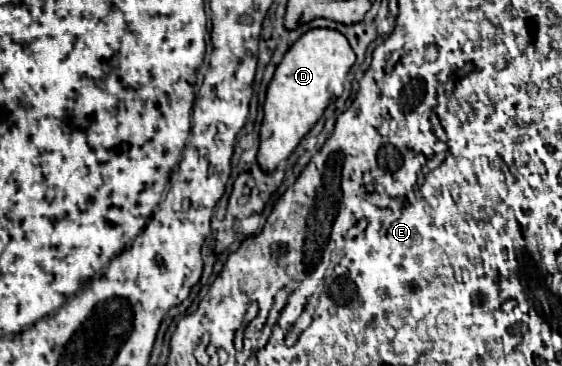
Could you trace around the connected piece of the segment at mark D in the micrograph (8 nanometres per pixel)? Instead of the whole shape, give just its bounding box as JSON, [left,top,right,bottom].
[258,28,356,170]

